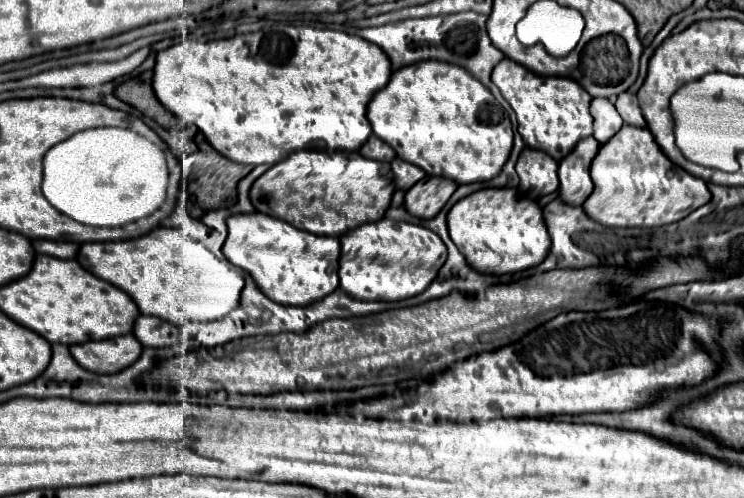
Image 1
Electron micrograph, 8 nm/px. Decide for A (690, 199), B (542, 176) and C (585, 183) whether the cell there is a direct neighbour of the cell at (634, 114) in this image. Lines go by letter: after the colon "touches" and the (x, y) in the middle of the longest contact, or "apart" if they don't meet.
A: touches (634, 125)
B: apart
C: apart

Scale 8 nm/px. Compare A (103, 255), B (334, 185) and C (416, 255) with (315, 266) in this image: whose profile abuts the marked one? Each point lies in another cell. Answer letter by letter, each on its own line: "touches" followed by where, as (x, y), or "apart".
A: touches (238, 267)
B: touches (295, 226)
C: touches (338, 262)

